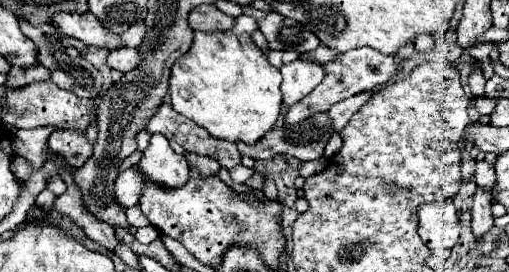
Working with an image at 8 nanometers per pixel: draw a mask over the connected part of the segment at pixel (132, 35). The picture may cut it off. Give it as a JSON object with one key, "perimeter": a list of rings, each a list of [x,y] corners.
{"perimeter":[[[134,25],[134,29],[128,29],[128,31],[120,33],[120,41],[122,41],[124,47],[126,45],[128,47],[138,47],[142,37],[144,37],[144,25]]]}

